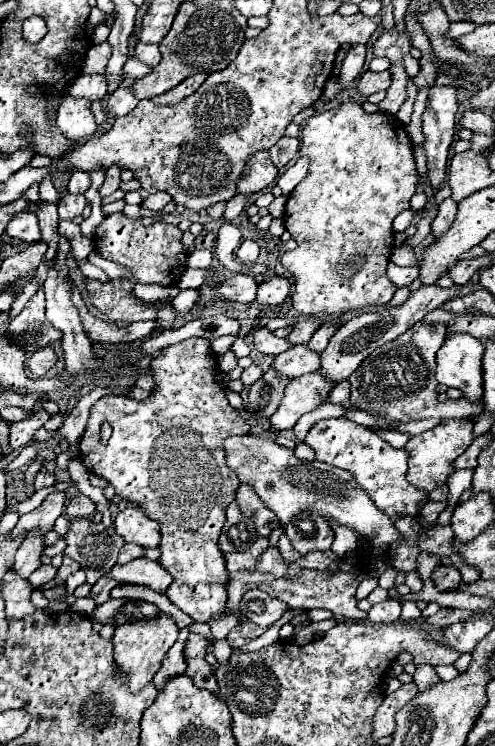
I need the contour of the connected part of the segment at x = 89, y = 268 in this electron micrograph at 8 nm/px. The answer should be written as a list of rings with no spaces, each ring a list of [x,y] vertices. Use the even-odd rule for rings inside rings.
[[[78,262],[78,268],[80,268],[80,272],[86,276],[86,278],[96,278],[96,280],[102,280],[102,282],[106,282],[106,274],[104,274],[104,270],[100,270],[98,266],[94,266],[92,262]]]

